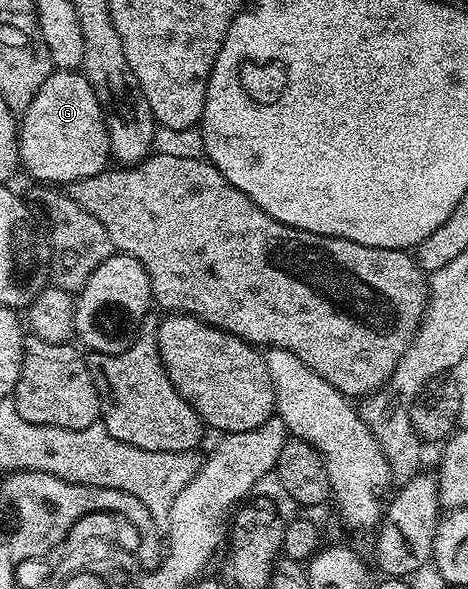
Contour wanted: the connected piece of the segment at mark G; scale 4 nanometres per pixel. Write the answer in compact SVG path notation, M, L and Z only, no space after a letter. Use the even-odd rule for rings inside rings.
M62 69L50 74L46 83L42 83L38 95L34 95L34 103L30 103L30 107L26 107L26 111L19 118L18 136L23 172L28 172L36 181L44 181L40 183L55 183L57 186L64 187L78 179L103 173L109 168L108 132L102 107L94 95L94 87L90 87L83 72Z

